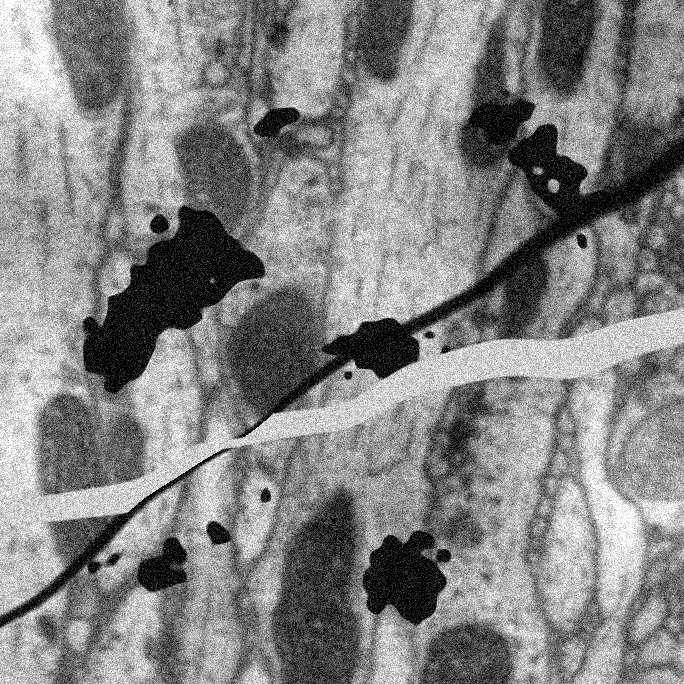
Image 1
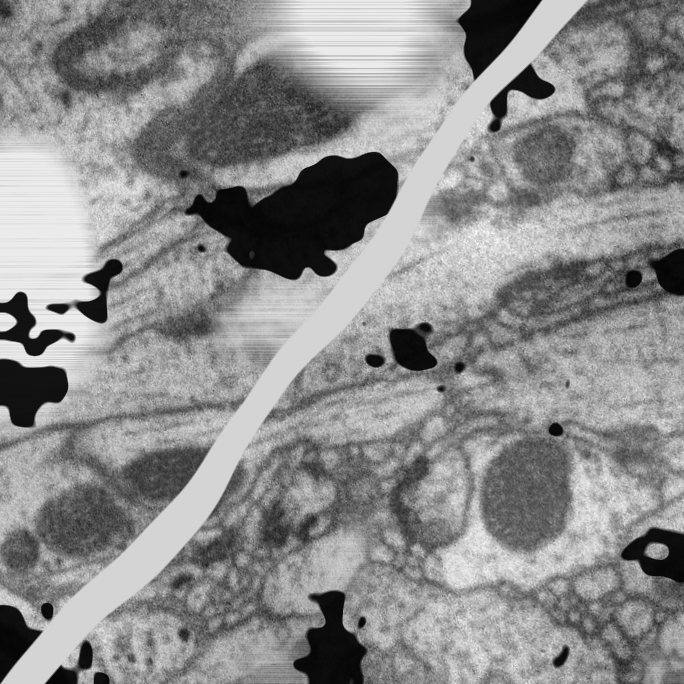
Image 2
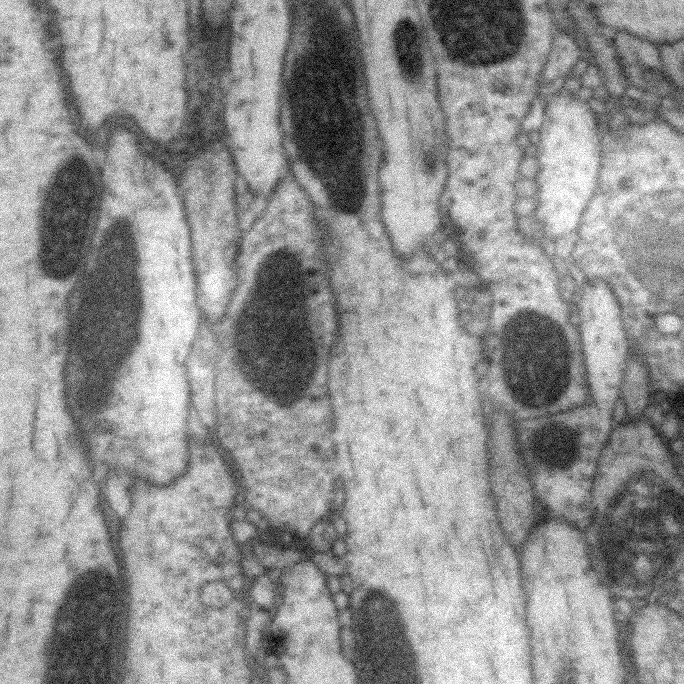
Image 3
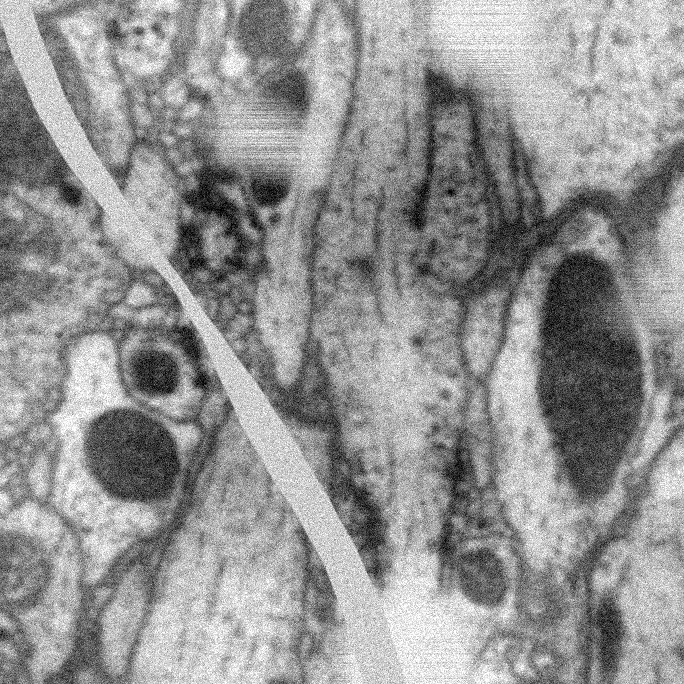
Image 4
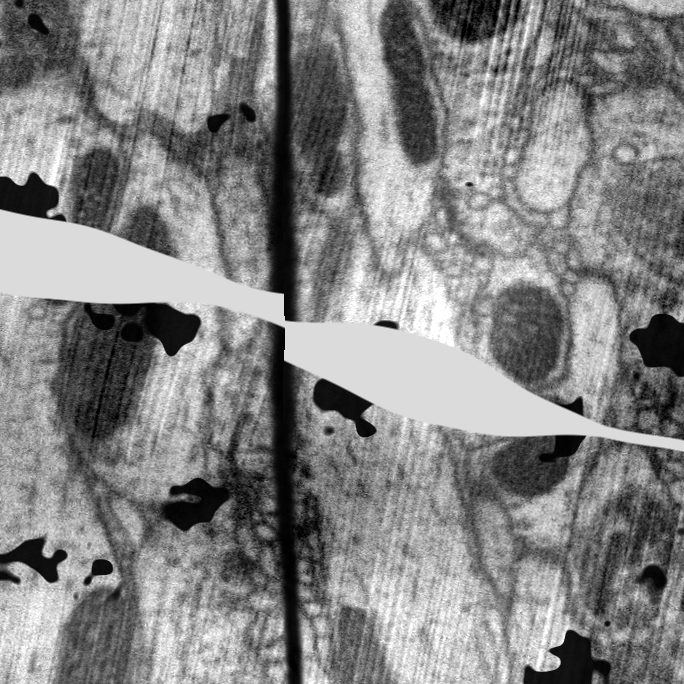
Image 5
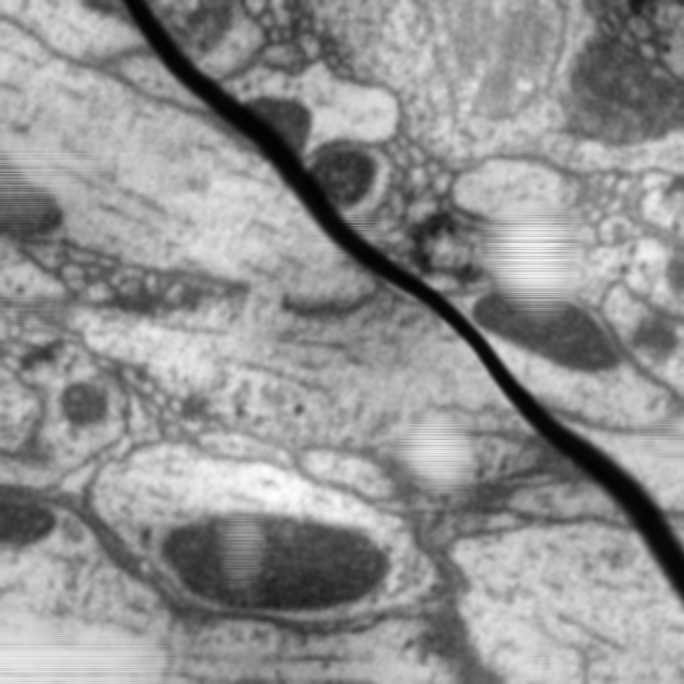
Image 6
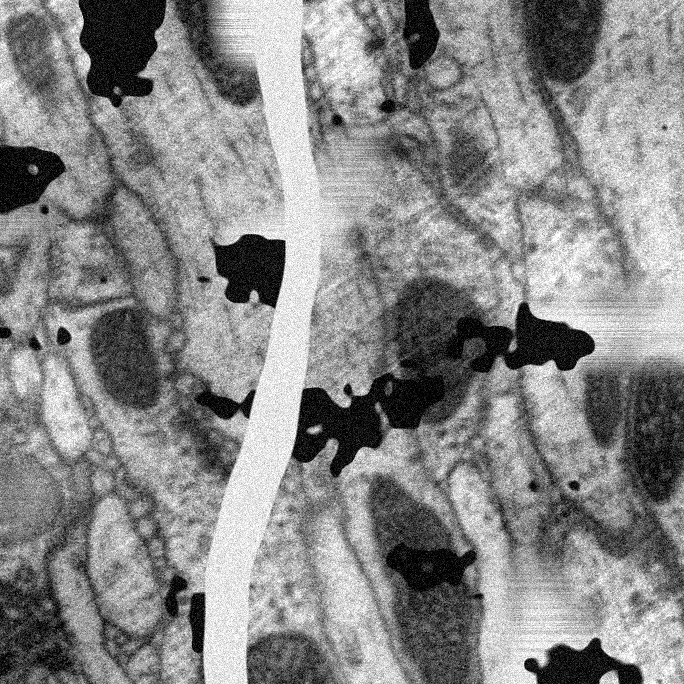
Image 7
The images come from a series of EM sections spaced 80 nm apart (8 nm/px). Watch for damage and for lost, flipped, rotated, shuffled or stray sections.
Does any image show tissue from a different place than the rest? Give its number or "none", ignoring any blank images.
none

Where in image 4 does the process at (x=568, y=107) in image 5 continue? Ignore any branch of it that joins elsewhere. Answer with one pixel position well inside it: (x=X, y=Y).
(x=149, y=206)

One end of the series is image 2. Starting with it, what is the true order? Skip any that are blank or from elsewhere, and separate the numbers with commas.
2, 4, 6, 5, 3, 7, 1

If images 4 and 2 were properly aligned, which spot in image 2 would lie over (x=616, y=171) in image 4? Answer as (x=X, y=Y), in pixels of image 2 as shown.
(x=89, y=146)

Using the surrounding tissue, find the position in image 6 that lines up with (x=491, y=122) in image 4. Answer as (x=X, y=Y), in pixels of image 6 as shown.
(x=536, y=498)

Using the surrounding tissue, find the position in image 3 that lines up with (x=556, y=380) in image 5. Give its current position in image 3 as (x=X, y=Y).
(x=565, y=397)

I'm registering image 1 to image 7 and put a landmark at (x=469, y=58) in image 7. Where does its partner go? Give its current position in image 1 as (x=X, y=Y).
(x=187, y=65)

